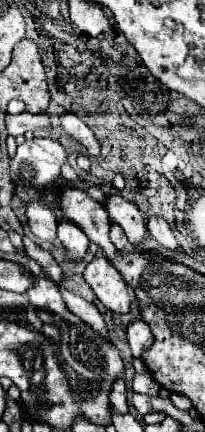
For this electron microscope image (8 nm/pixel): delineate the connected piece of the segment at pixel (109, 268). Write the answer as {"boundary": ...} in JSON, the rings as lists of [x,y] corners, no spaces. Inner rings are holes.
{"boundary":[[[94,258],[86,264],[84,280],[94,290],[96,298],[116,314],[128,314],[130,312],[130,296],[126,282],[122,274],[106,260],[106,258]]]}

